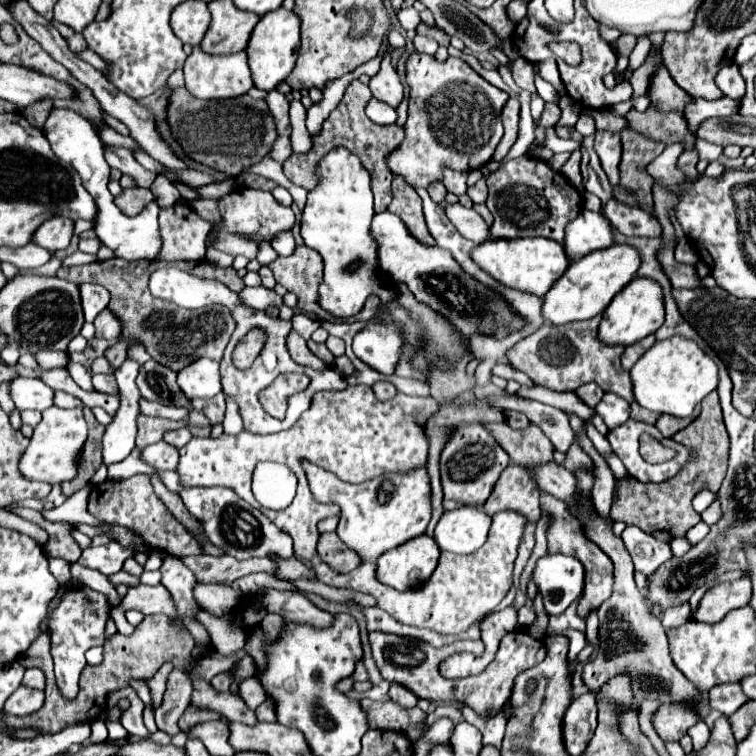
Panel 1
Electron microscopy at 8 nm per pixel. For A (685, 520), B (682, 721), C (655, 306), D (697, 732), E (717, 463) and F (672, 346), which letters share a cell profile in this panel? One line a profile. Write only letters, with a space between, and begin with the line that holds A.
A E
B
C
D
F

